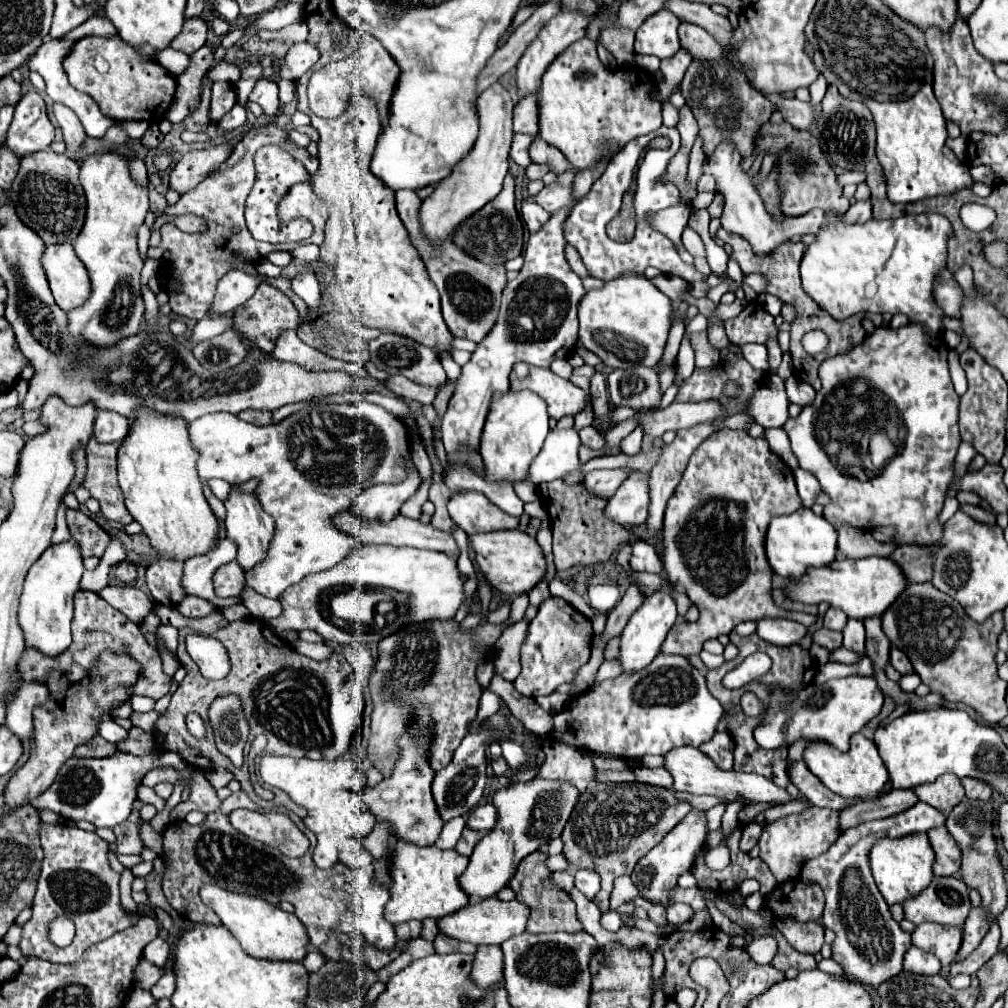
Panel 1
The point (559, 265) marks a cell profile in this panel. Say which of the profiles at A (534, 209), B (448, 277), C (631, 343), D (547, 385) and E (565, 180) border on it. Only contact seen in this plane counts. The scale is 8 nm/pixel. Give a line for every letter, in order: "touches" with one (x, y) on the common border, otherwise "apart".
A: touches (542, 224)
B: touches (497, 313)
C: touches (577, 314)
D: touches (527, 364)
E: touches (559, 210)

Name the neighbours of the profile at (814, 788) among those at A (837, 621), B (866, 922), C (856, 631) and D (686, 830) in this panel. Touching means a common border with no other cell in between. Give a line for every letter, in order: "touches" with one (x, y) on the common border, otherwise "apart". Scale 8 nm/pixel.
A: apart
B: apart
C: apart
D: apart

